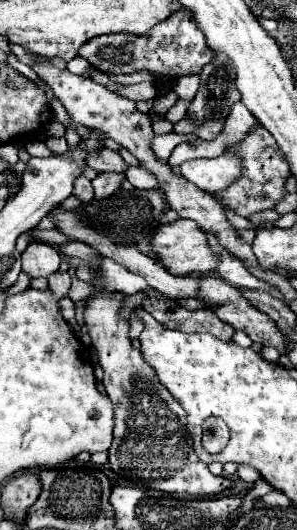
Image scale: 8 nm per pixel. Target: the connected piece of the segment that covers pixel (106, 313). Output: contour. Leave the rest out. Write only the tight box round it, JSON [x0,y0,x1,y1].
[85,271,229,497]

